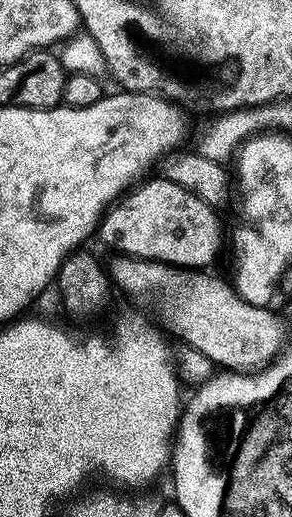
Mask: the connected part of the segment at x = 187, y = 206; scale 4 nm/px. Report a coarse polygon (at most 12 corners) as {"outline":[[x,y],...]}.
{"outline":[[167,179],[127,190],[97,238],[209,268],[215,208]]}

